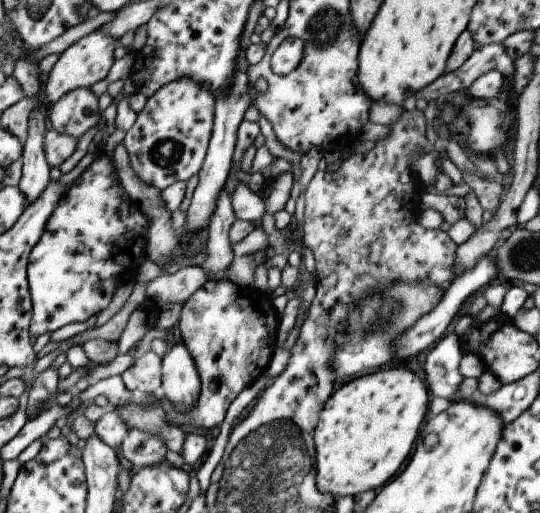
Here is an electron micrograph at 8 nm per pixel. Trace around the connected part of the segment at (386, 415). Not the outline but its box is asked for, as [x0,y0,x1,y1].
[313,367,428,497]

